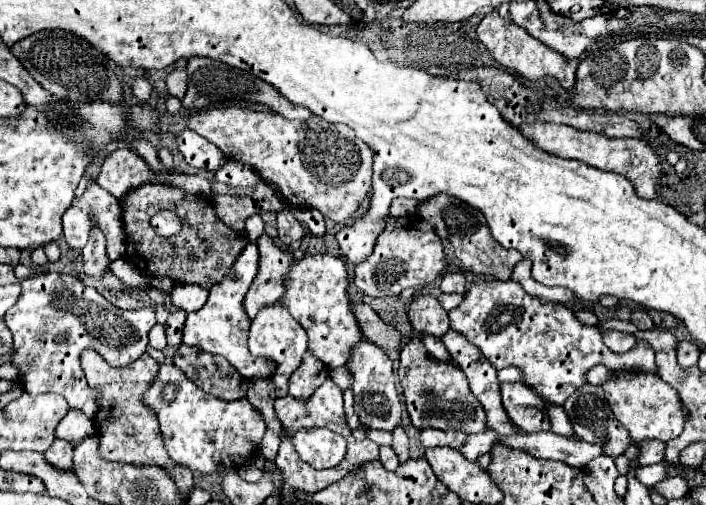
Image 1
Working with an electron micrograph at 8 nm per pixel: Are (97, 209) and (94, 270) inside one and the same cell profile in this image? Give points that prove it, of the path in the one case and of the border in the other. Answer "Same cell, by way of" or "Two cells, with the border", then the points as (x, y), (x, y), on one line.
Two cells, with the border (79, 252), (86, 246), (93, 226), (99, 226), (103, 231), (103, 238), (106, 238), (106, 251), (111, 260)

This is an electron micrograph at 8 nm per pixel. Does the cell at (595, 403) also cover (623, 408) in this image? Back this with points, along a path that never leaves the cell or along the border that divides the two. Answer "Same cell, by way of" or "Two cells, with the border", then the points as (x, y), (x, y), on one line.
Two cells, with the border (602, 386), (605, 398), (610, 404), (610, 409), (614, 412), (615, 418), (630, 432), (633, 444)

